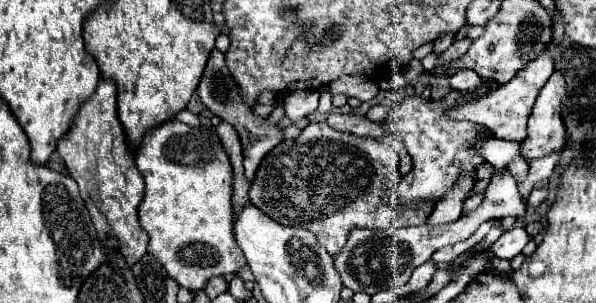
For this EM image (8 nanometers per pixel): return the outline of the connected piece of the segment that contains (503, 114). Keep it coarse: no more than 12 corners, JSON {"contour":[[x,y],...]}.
{"contour":[[564,34],[522,74],[474,104],[450,120],[484,124],[496,138],[522,142],[530,110],[554,72],[552,52]]}

